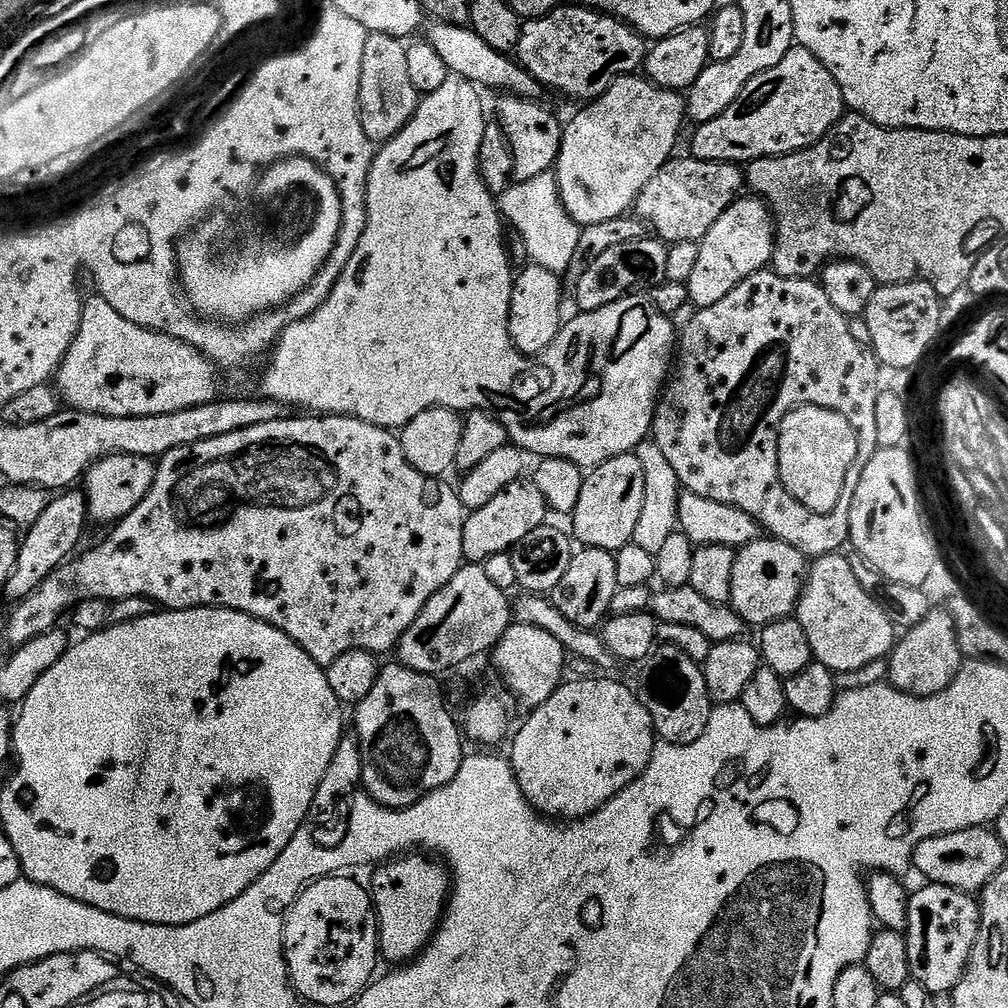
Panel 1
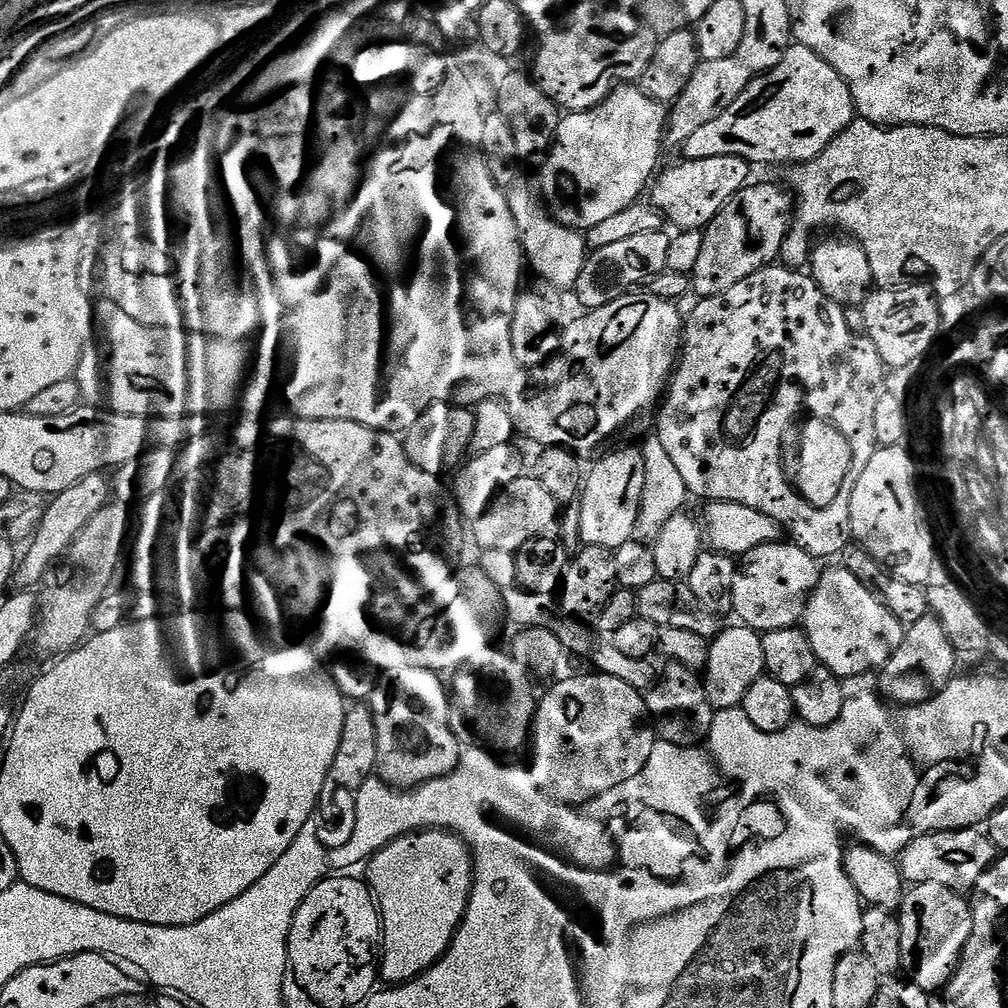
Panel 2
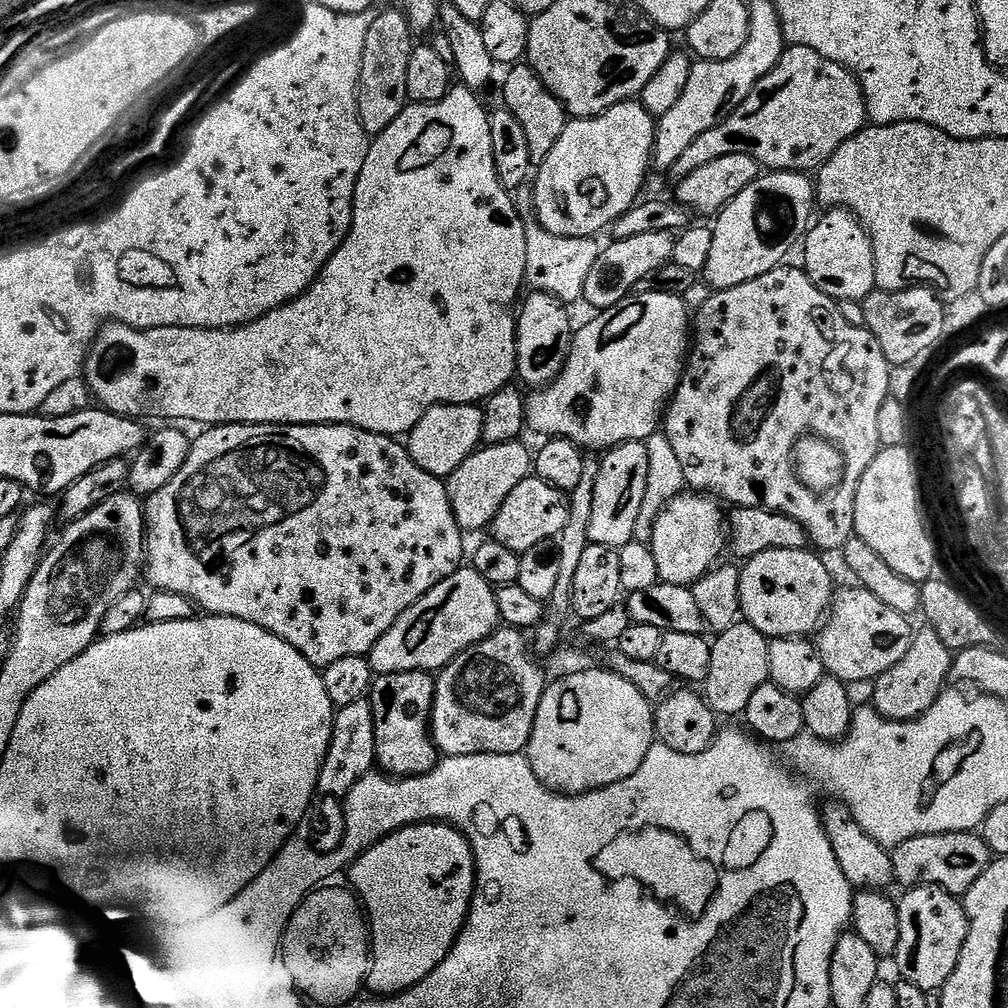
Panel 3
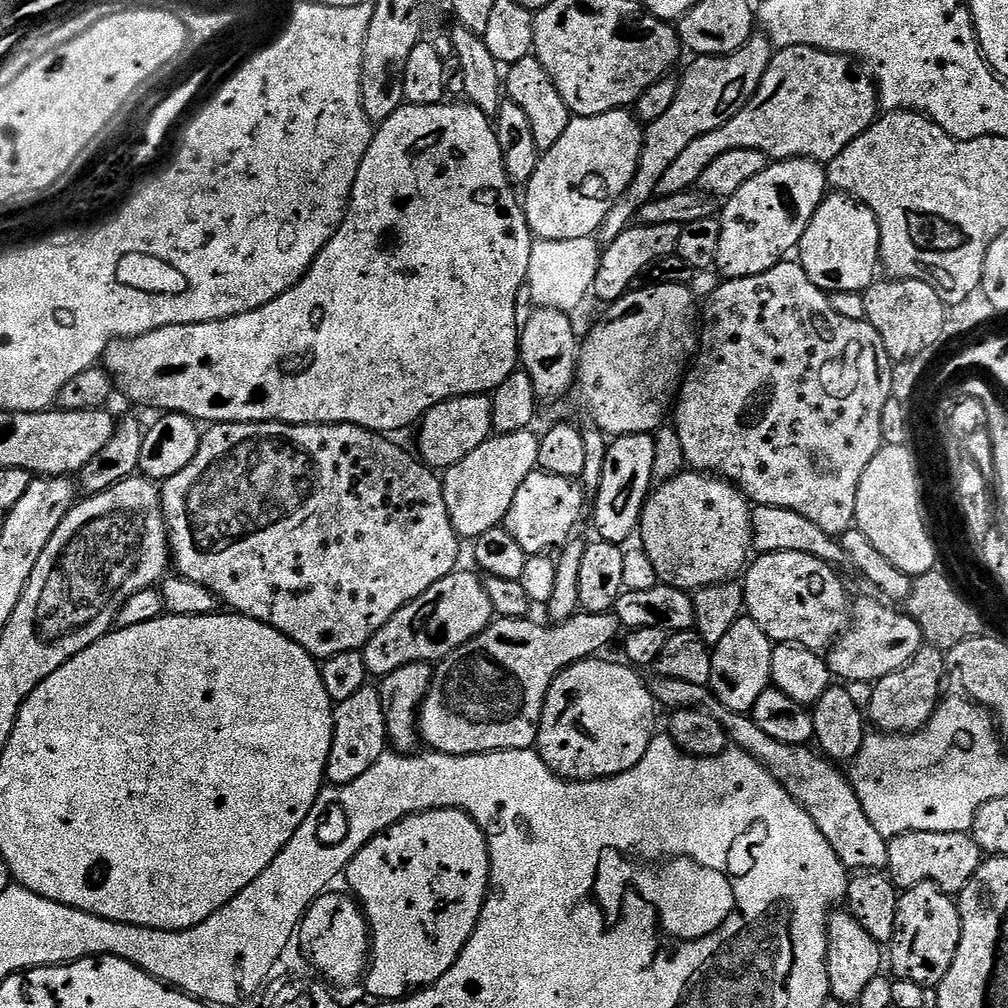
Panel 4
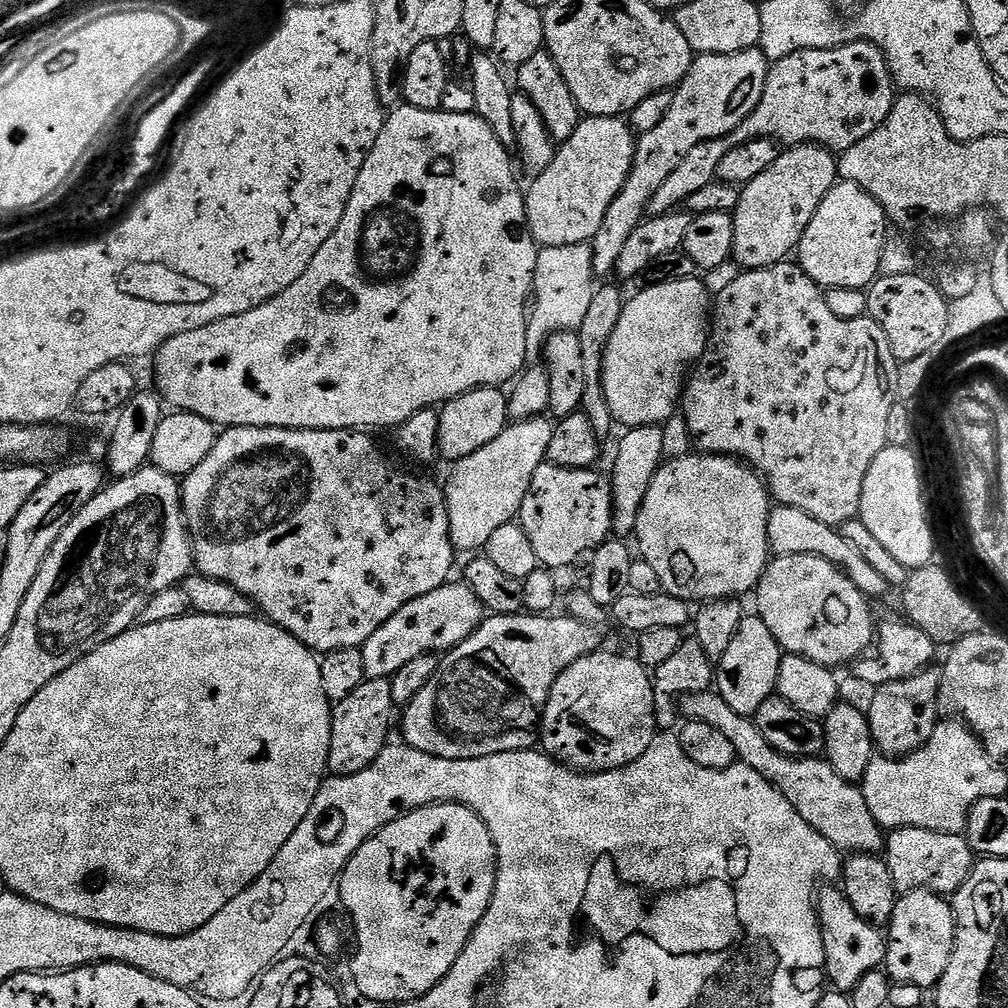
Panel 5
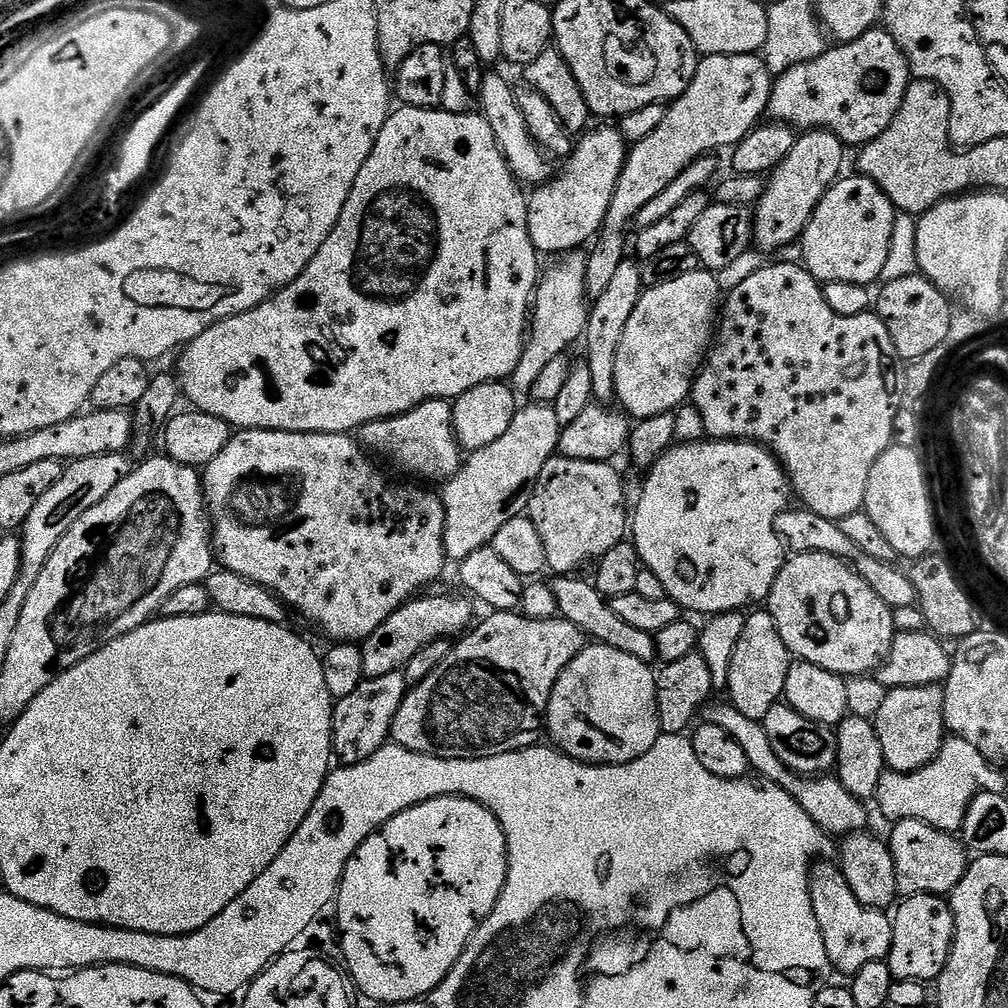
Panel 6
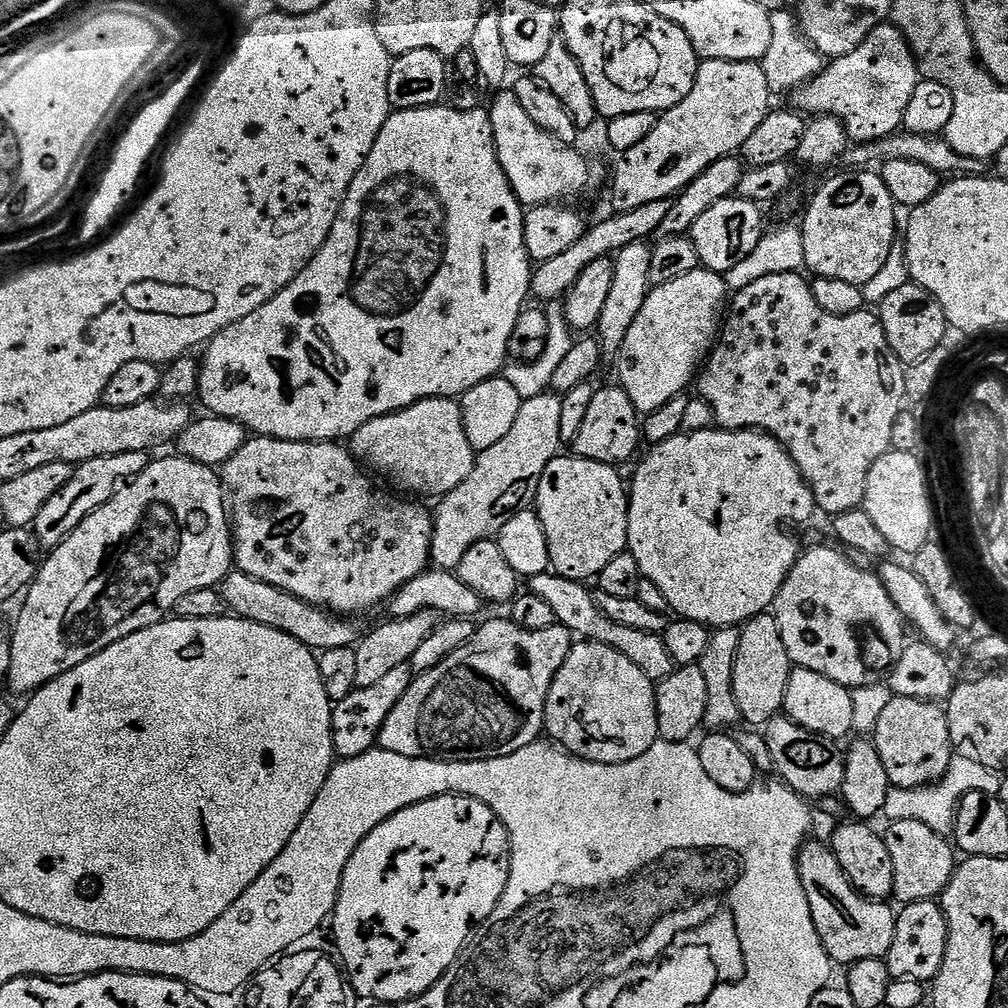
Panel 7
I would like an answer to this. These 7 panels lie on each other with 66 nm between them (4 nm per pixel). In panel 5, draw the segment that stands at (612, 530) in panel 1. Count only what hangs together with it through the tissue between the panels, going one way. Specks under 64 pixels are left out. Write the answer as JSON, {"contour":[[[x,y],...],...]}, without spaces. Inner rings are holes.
{"contour":[[[663,427],[630,428],[623,434],[620,445],[616,448],[616,457],[612,460],[610,483],[612,486],[612,530],[617,537],[628,538],[636,531],[636,519],[640,513],[642,502],[646,498],[646,490],[650,490],[650,482],[660,469],[665,459],[662,446]]]}

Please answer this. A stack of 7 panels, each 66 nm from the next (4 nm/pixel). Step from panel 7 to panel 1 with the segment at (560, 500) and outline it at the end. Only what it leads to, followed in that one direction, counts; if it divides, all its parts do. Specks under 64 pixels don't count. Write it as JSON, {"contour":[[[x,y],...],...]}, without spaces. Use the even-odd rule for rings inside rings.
{"contour":[[[521,478],[515,480],[502,494],[495,496],[486,506],[471,509],[467,513],[462,534],[462,550],[464,559],[468,562],[483,562],[494,554],[511,553],[530,530],[538,530],[546,523],[550,509],[546,498],[542,498],[538,486]]]}

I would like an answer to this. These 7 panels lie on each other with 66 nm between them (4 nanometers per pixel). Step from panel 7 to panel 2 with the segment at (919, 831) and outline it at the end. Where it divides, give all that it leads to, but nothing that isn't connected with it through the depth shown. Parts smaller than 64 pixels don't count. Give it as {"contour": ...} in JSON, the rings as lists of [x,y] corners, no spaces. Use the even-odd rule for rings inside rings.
{"contour":[[[973,826],[971,828],[956,828],[953,832],[922,834],[922,838],[914,838],[914,842],[910,842],[910,846],[904,848],[898,857],[898,863],[900,872],[909,885],[933,884],[934,886],[946,886],[961,894],[968,894],[975,888],[978,878],[982,878],[982,874],[986,874],[986,870],[992,867],[997,859],[997,850],[990,842],[987,831]]]}

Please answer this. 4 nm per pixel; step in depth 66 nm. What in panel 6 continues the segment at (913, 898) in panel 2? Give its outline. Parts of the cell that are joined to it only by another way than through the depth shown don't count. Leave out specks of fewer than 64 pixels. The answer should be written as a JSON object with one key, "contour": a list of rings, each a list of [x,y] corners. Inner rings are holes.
{"contour":[[[910,896],[895,905],[891,922],[892,945],[886,963],[892,979],[939,981],[948,956],[952,953],[952,939],[956,937],[951,903],[943,896]]]}

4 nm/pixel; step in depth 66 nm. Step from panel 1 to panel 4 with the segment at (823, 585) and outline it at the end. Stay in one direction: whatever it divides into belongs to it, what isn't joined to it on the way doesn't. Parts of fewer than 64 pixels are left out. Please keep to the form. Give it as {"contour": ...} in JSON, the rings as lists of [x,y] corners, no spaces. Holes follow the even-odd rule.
{"contour":[[[883,599],[864,600],[855,605],[850,627],[831,645],[827,653],[828,669],[840,682],[866,682],[872,684],[894,674],[913,660],[925,643],[918,622],[907,614],[895,612]],[[888,607],[888,608],[887,608]],[[832,652],[832,653],[831,653]]]}

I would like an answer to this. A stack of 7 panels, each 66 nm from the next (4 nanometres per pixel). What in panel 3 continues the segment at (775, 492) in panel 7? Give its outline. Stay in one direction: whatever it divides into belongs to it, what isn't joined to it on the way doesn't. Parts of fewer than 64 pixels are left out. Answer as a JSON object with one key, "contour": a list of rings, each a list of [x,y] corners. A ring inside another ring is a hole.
{"contour":[[[688,490],[679,496],[675,496],[662,510],[662,514],[656,520],[656,525],[652,531],[650,547],[663,583],[691,586],[716,567],[718,561],[723,557],[720,555],[724,552],[724,544],[726,548],[726,512],[723,512],[720,507],[722,504],[719,499],[695,490]]]}

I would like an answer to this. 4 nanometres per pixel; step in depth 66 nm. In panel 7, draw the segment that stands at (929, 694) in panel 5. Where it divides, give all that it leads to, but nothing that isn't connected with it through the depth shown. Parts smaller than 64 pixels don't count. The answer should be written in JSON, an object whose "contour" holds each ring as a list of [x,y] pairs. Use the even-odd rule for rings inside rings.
{"contour":[[[893,696],[879,716],[874,743],[892,788],[924,788],[936,783],[947,774],[954,755],[945,709],[931,700],[905,696]]]}

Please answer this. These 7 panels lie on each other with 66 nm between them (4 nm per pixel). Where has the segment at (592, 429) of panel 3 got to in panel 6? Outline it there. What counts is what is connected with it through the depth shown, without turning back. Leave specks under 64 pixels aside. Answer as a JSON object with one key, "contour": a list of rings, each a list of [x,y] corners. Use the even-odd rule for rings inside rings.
{"contour":[[[707,270],[682,274],[682,278],[640,293],[614,362],[615,399],[633,421],[675,413],[691,397],[692,383],[708,355],[721,308],[720,287],[715,275]]]}

